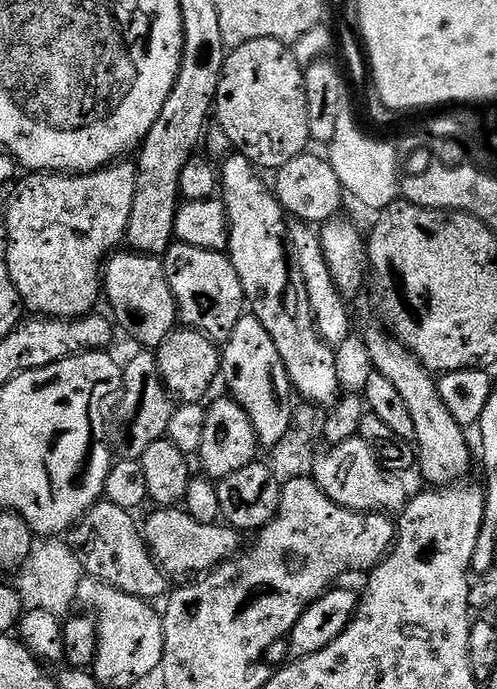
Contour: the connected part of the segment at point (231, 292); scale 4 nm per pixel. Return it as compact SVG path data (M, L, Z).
M176 242L164 252L162 263L168 285L176 299L179 319L187 327L204 333L213 341L227 340L246 312L242 282L227 255Z

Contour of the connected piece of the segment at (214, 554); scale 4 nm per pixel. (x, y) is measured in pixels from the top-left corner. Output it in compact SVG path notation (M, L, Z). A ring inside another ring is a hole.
M160 506L152 511L143 526L141 523L140 535L158 567L173 581L188 582L210 574L241 547L241 535L229 525L200 523L178 506ZM188 544L196 544L196 563L188 555Z

